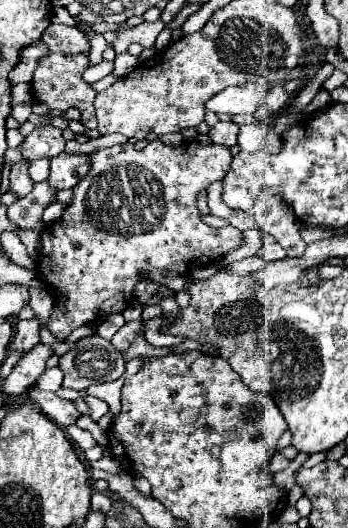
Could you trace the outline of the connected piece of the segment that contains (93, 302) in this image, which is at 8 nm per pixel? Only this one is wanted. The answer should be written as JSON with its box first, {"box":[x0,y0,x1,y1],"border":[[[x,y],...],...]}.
{"box":[37,139,243,341],"border":[[[155,139],[141,151],[137,151],[133,143],[125,143],[93,151],[87,157],[91,159],[91,173],[75,185],[73,201],[67,205],[63,217],[43,231],[37,257],[37,273],[41,275],[41,281],[63,297],[63,303],[55,305],[49,317],[49,329],[59,341],[81,325],[91,325],[107,315],[125,311],[139,271],[161,269],[165,273],[187,275],[197,269],[197,261],[199,267],[203,267],[243,245],[243,233],[239,229],[213,229],[197,211],[197,193],[207,189],[213,181],[223,179],[229,171],[233,157],[227,147],[215,143],[201,145],[197,141],[185,141],[185,147],[167,147]]]}

